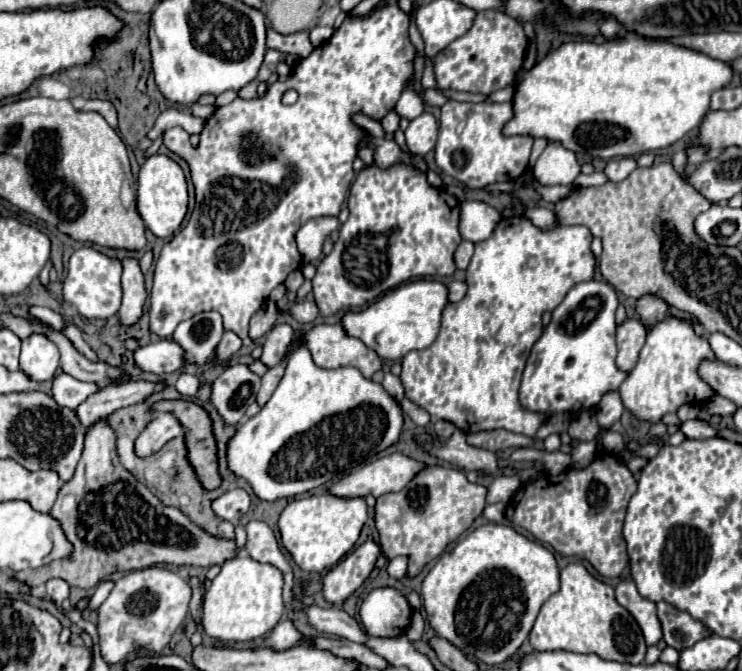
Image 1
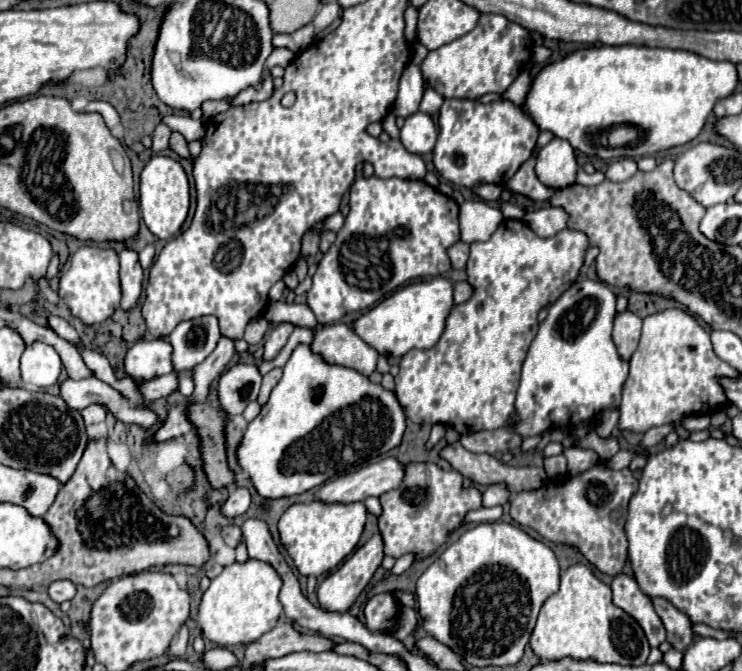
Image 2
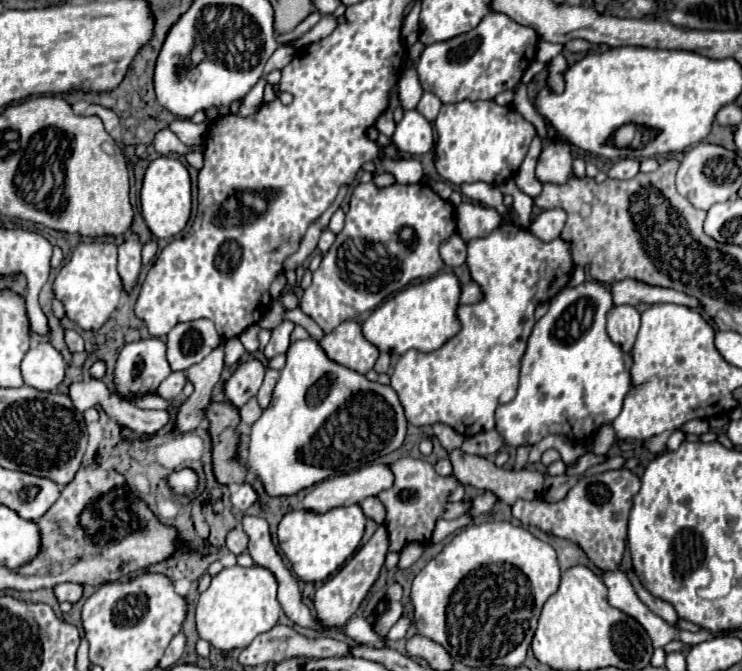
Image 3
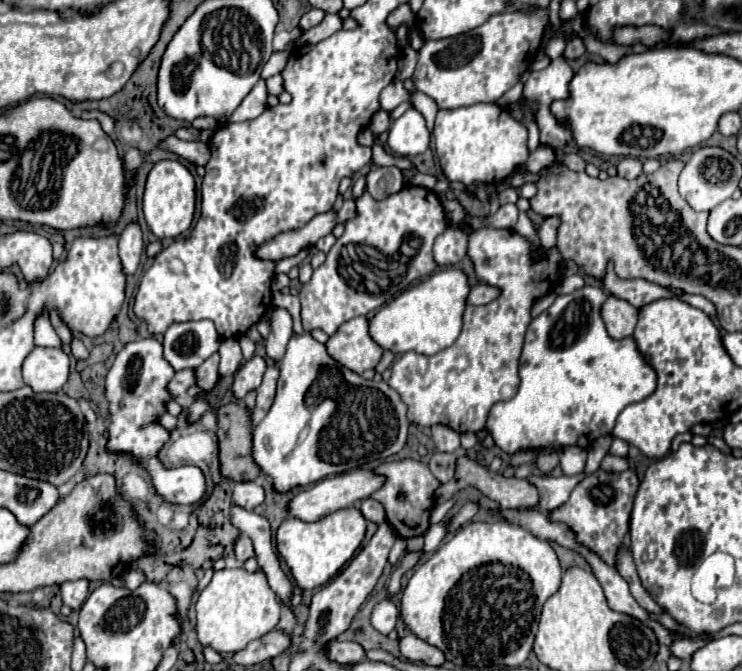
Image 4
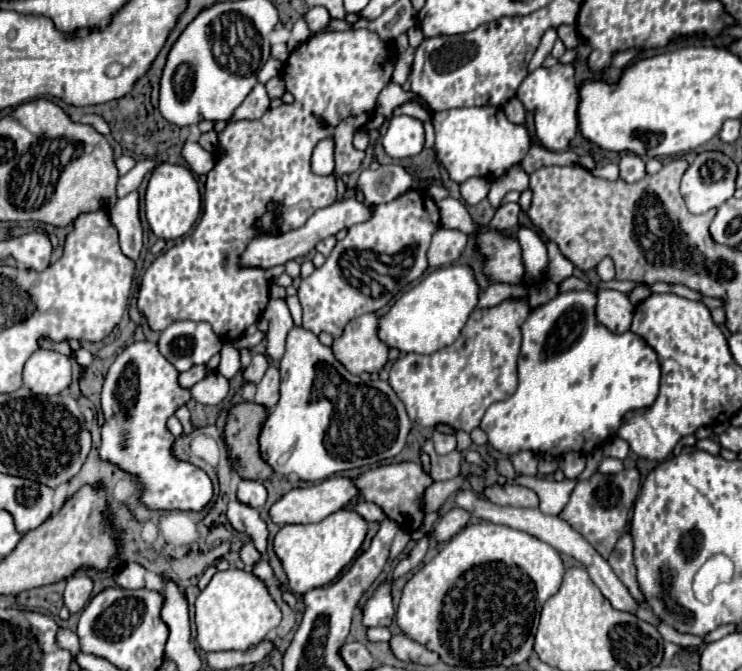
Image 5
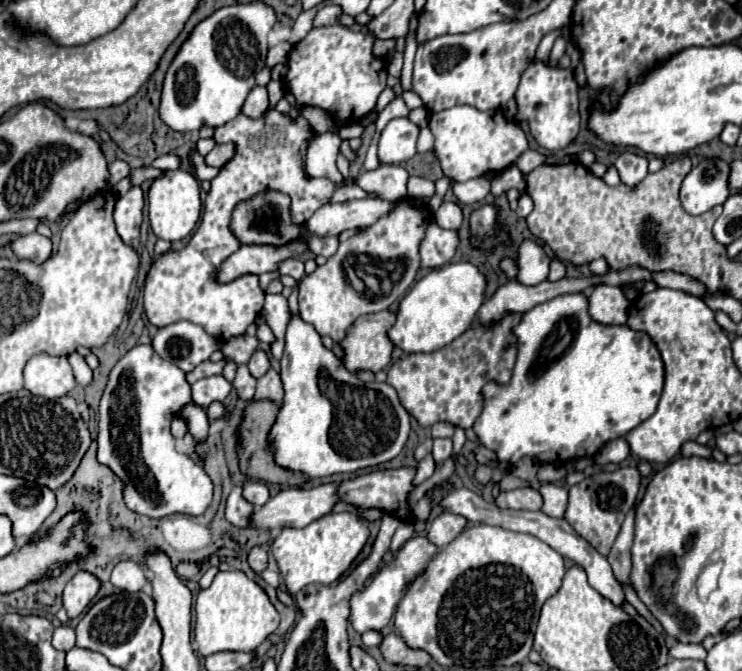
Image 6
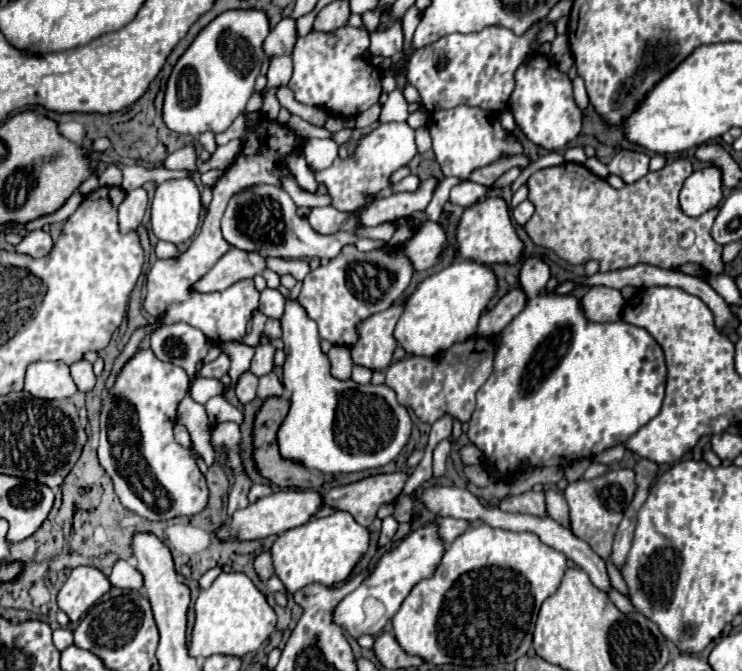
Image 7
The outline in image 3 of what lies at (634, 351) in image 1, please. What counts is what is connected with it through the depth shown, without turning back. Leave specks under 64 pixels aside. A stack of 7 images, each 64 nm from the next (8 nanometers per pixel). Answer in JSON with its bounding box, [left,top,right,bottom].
[608,306,640,352]

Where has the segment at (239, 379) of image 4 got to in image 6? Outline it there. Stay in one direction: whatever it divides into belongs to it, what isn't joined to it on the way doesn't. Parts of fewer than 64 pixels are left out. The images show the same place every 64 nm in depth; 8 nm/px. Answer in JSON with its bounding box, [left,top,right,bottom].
[248,350,270,378]

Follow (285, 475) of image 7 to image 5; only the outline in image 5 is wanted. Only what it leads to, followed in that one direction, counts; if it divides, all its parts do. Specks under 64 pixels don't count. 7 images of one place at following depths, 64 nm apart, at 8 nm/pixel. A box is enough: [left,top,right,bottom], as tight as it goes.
[224,402,274,480]

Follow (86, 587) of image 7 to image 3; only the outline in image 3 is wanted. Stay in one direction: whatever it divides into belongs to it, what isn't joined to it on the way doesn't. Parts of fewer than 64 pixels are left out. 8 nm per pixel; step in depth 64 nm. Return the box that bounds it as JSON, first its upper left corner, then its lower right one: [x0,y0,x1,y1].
[54,582,82,602]

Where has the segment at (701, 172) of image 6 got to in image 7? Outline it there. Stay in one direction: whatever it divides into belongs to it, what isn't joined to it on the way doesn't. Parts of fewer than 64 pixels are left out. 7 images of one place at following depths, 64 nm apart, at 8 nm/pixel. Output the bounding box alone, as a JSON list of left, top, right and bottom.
[680,164,724,216]

